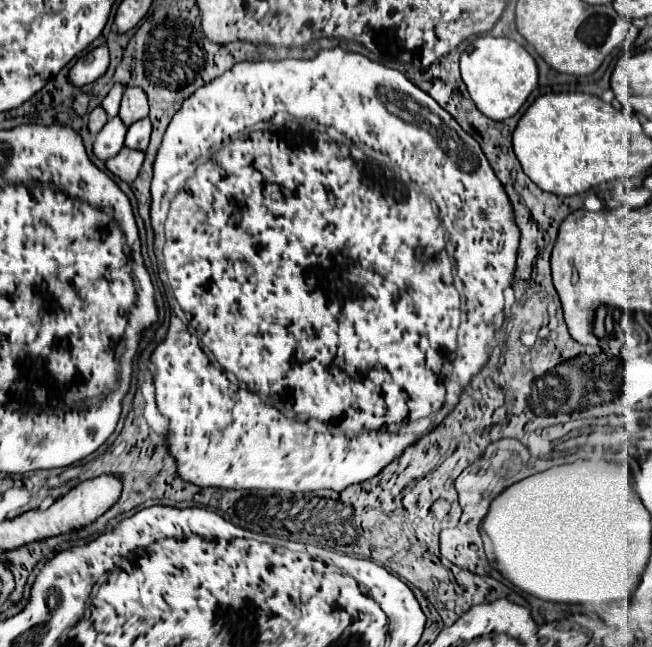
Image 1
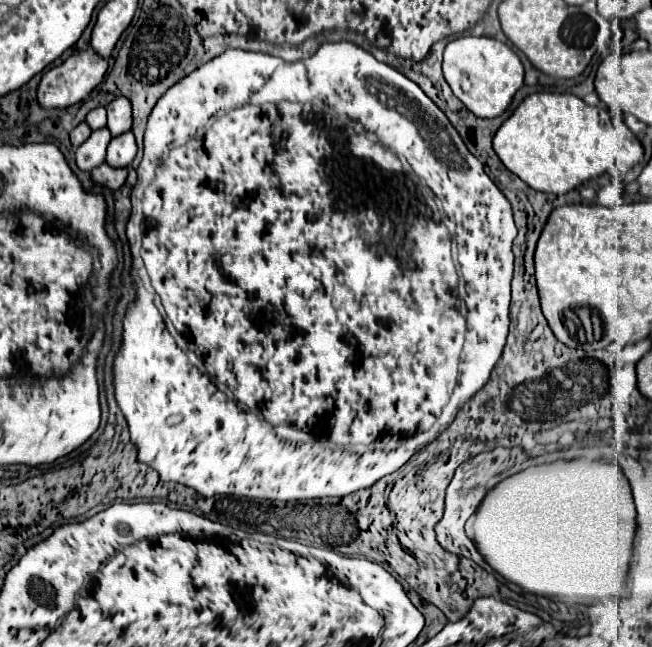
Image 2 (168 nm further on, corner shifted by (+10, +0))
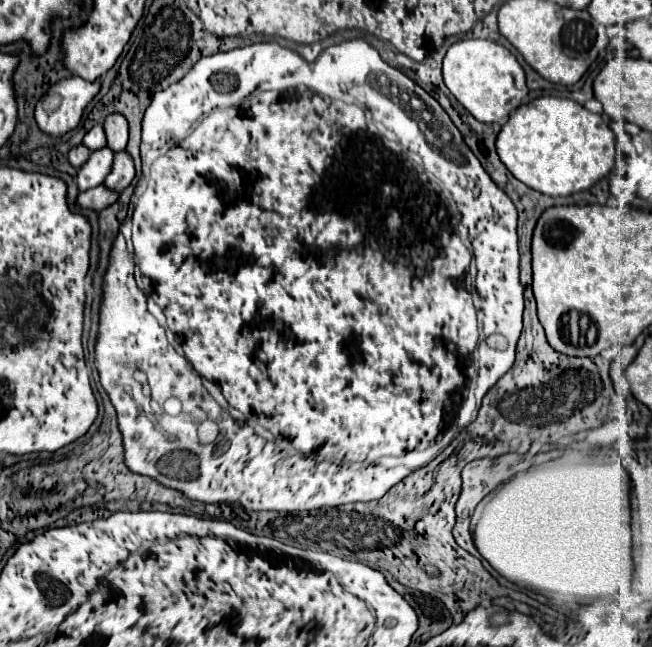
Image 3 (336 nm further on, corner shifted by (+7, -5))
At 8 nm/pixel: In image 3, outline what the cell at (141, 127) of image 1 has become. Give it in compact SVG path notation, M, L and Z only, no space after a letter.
M116 153L114 155L114 167L112 167L112 173L106 177L104 185L110 189L110 191L116 191L116 193L122 193L130 181L134 179L134 163L132 159L128 157L128 153Z

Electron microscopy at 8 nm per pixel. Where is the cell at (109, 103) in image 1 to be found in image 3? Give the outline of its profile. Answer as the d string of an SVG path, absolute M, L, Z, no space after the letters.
M94 125L86 135L84 135L84 141L82 141L90 151L96 151L96 149L102 149L106 147L106 141L104 141L104 129L102 125Z

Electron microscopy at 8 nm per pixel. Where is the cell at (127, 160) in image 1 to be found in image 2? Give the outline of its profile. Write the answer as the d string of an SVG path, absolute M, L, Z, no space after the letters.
M103 162L101 166L91 170L91 176L95 182L109 186L111 190L119 190L125 184L127 178L127 168L113 168L107 162Z

